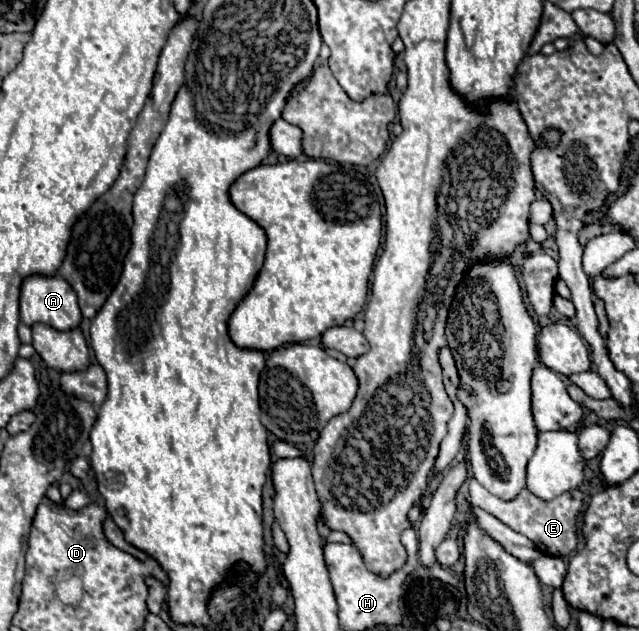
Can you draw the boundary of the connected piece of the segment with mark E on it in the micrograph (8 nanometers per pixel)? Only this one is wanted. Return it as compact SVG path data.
M474 478L470 480L470 504L476 504L480 508L484 508L486 512L490 512L492 516L496 516L500 522L504 522L506 526L510 526L512 530L524 534L526 538L530 538L534 542L534 546L542 552L542 554L550 554L550 556L570 556L576 546L578 546L578 528L576 528L576 518L582 512L582 504L584 504L584 494L576 488L576 490L568 490L564 494L560 494L556 500L540 500L536 496L532 496L532 492L528 492L526 488L520 492L520 496L516 496L516 500L500 500L496 496L492 496L484 486L480 486Z

